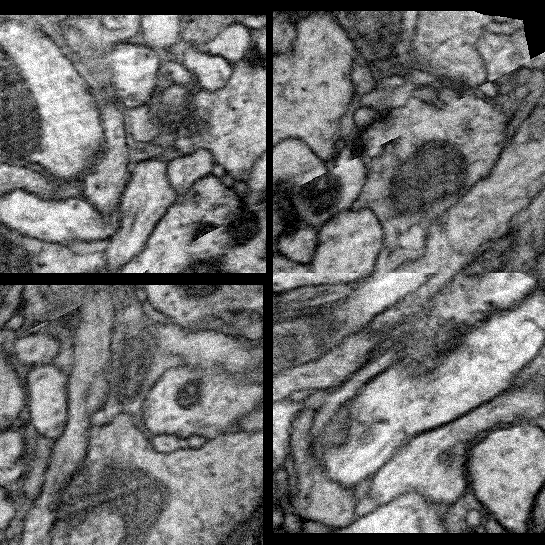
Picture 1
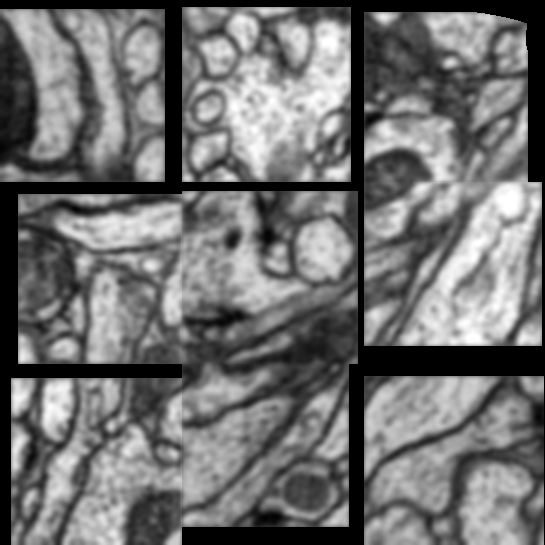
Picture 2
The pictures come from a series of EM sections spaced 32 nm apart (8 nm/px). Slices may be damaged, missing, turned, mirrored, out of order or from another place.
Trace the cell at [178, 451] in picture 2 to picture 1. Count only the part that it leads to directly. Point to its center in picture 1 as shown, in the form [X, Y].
[162, 444]

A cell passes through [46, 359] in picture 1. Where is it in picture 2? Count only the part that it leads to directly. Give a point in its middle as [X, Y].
[70, 348]

